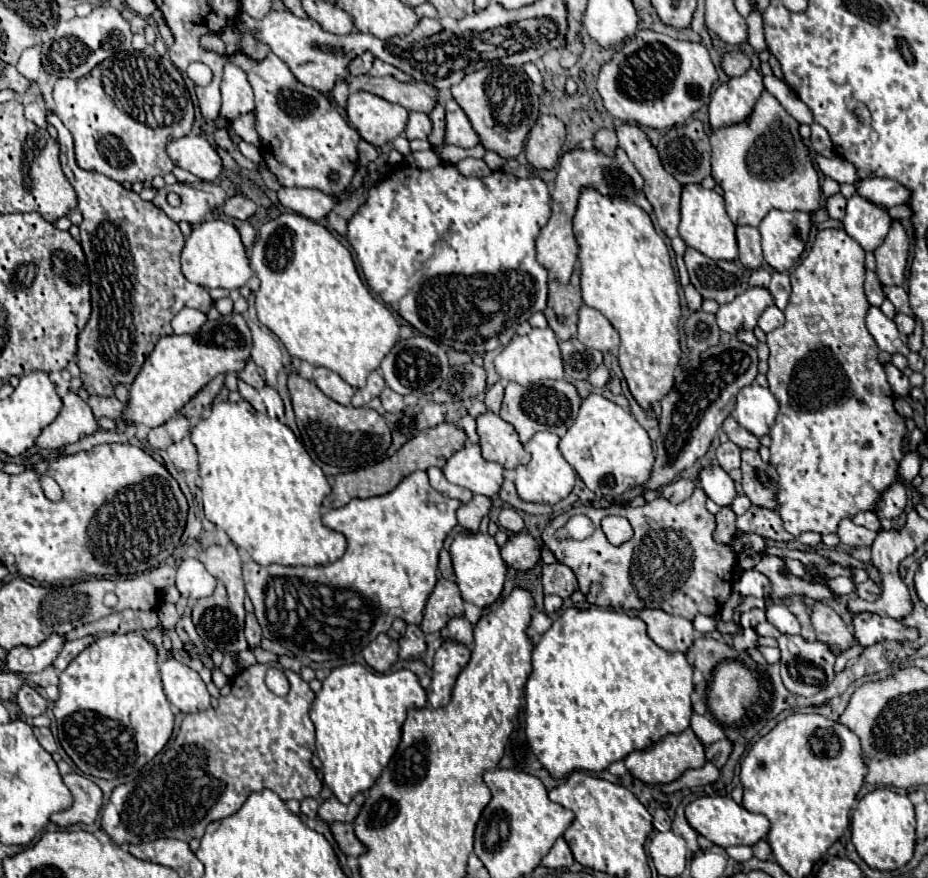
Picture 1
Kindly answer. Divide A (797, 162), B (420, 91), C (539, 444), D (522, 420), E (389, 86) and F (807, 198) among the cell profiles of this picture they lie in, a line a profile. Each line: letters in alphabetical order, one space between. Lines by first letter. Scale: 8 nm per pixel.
A F
B E
C
D

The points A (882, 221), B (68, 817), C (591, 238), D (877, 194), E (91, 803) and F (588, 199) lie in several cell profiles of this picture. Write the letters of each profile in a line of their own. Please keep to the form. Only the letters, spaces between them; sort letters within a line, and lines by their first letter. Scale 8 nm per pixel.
A
B E
C F
D

